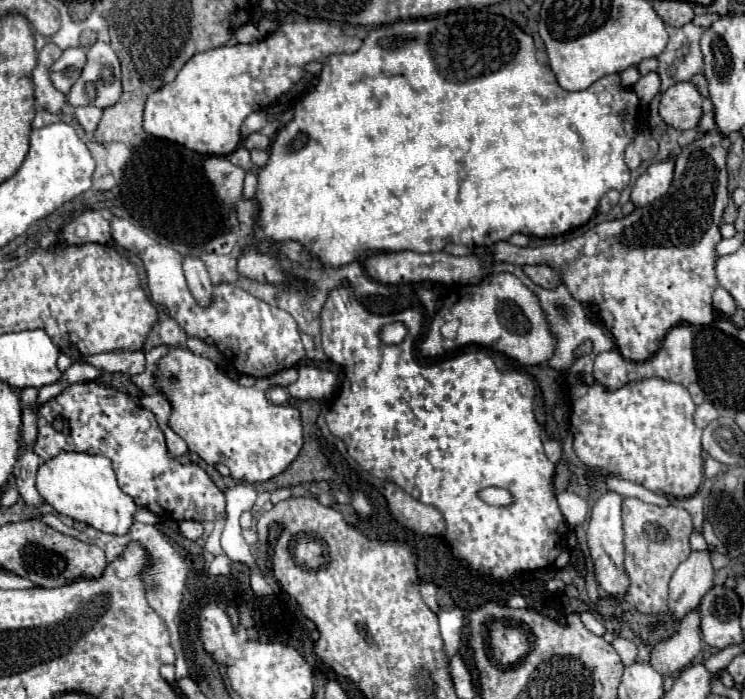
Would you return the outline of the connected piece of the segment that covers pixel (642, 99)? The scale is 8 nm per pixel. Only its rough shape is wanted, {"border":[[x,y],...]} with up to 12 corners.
{"border":[[655,72],[641,76],[633,86],[639,106],[645,108],[659,92]]}

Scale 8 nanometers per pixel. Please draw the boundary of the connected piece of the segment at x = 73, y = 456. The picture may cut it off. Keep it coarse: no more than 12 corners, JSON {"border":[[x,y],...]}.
{"border":[[59,454],[37,490],[59,514],[117,536],[141,508],[105,456]]}

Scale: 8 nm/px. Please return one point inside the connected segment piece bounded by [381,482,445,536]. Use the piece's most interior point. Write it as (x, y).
(410, 513)

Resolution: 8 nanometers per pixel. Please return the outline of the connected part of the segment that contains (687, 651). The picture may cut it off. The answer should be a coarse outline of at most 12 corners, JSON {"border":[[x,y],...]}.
{"border":[[699,614],[651,652],[661,674],[675,674],[701,652]]}

